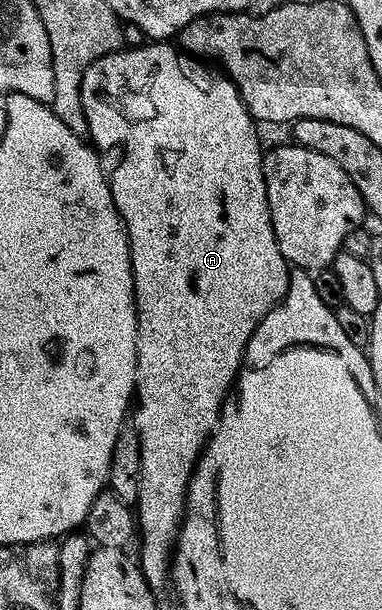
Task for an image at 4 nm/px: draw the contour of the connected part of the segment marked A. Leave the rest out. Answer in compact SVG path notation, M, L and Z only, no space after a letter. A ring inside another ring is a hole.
M148 41L140 47L112 51L109 55L98 57L85 69L81 83L81 103L88 126L86 135L104 165L116 212L120 214L120 222L128 236L128 254L132 257L132 276L136 294L136 390L134 392L136 408L130 423L138 433L138 445L142 453L142 469L134 514L138 520L138 539L139 543L141 542L138 566L144 574L148 588L154 593L160 593L160 590L163 587L167 588L170 583L174 544L186 514L188 482L196 463L200 460L200 452L204 450L204 444L212 436L212 430L220 420L220 410L224 408L224 401L229 398L233 390L236 377L240 373L240 364L244 361L244 350L254 329L273 311L276 304L282 301L286 293L290 270L290 264L284 260L278 249L278 241L274 237L274 229L270 221L264 184L264 157L260 139L256 136L257 124L252 114L244 108L244 103L239 97L233 98L233 103L223 103L218 96L211 95L208 91L204 92L184 72L180 58L182 58L181 52L171 42Z

